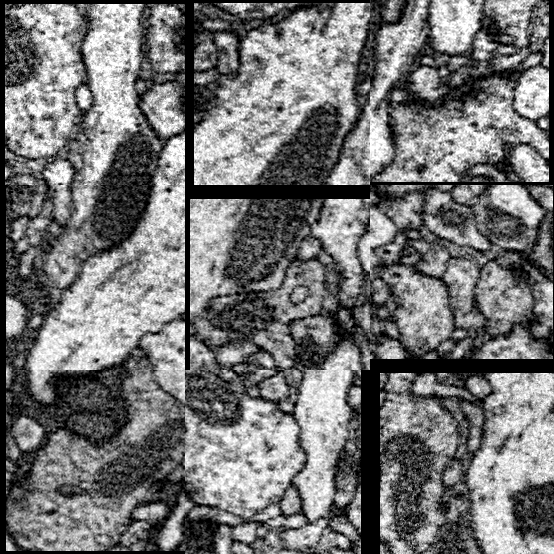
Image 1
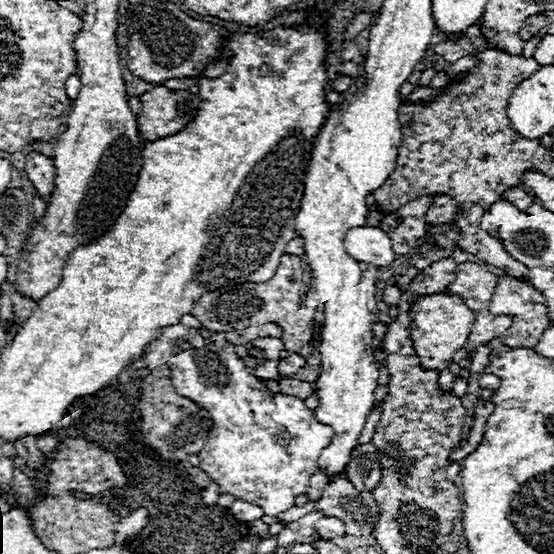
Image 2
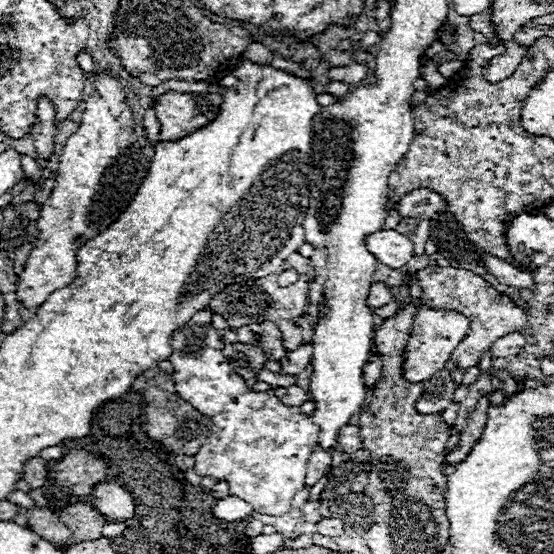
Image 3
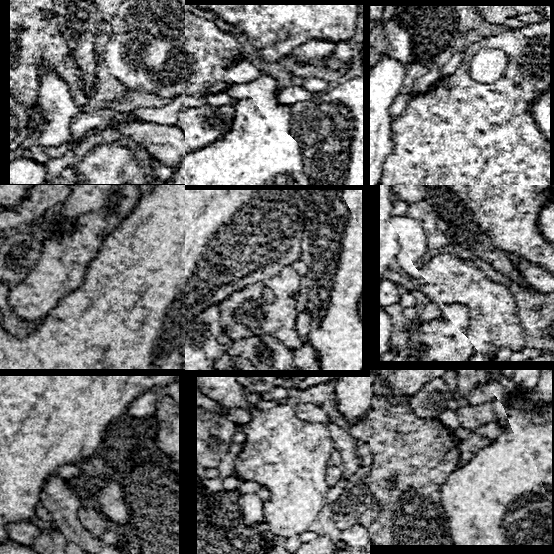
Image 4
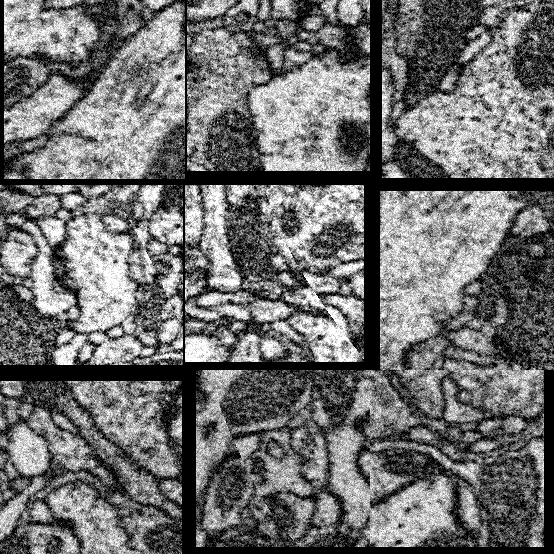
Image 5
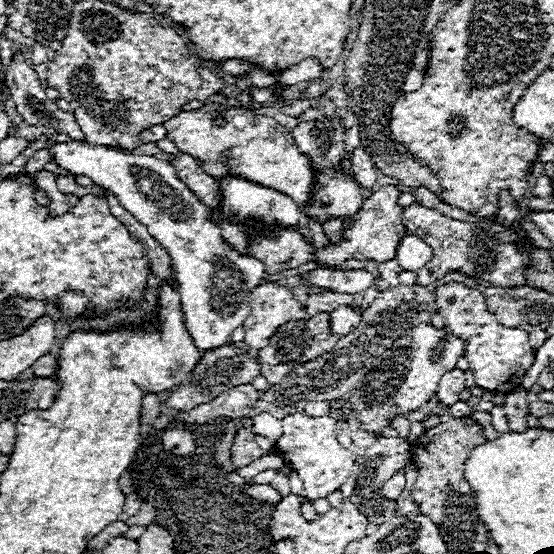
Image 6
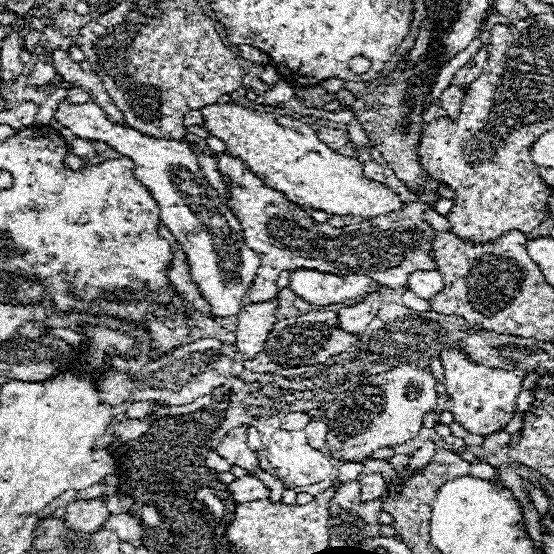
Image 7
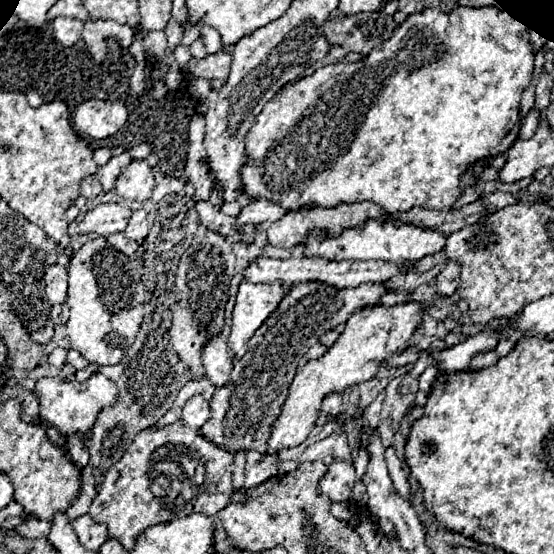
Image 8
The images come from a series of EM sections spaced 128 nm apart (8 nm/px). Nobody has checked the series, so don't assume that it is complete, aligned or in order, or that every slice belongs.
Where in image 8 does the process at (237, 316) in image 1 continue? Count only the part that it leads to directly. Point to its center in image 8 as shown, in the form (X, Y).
(211, 218)

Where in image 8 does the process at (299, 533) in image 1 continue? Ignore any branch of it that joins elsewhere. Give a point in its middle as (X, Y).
(55, 286)

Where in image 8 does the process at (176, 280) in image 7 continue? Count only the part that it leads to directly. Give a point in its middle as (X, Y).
(260, 210)

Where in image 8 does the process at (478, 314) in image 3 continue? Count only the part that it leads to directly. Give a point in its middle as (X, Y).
(73, 406)

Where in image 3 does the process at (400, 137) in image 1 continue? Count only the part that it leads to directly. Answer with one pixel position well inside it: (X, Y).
(470, 145)

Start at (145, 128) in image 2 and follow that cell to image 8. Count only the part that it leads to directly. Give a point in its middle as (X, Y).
(368, 336)

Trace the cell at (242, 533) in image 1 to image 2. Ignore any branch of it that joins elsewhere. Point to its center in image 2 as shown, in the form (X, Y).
(298, 512)

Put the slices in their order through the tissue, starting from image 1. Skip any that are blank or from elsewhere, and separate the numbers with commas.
1, 2, 3, 4, 5, 6, 7, 8

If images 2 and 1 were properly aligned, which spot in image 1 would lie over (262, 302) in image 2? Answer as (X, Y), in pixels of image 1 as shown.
(277, 312)

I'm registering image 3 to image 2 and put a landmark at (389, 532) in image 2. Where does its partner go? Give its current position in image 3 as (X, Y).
(379, 536)

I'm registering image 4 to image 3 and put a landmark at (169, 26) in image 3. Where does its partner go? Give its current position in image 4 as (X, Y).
(183, 32)

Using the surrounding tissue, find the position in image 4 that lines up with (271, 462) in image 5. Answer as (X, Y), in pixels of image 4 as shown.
(263, 306)

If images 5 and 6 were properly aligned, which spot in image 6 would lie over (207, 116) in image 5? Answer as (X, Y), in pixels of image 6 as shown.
(430, 486)

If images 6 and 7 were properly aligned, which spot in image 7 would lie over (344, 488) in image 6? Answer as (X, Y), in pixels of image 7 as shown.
(310, 496)

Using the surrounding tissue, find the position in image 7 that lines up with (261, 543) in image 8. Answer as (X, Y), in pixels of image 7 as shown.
(523, 174)

